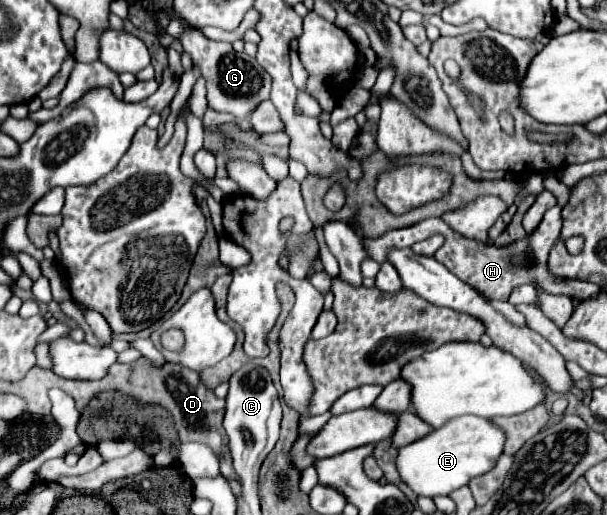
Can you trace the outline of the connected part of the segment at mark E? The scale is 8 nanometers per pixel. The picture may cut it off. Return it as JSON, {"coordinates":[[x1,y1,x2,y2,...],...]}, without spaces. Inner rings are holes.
{"coordinates":[[463,415,449,419,443,427,433,429,429,435,409,445,403,445,397,451,395,467,399,471,401,481,415,493,425,497,449,495,451,491,467,485,469,479,493,469,495,461,503,451,503,443,503,431,491,425,491,421,475,415]]}

